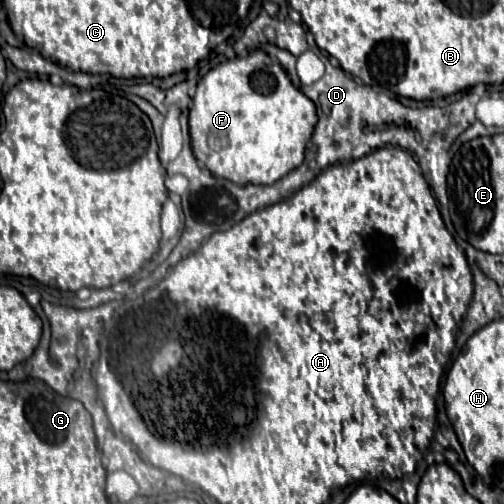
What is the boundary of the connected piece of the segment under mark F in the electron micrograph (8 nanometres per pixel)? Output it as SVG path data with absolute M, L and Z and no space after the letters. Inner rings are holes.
M253 50L245 58L233 58L211 68L201 78L189 110L189 136L195 158L213 176L227 178L239 186L249 182L273 184L303 162L305 144L313 134L315 122L315 104L291 84L281 64L269 58L265 52Z

